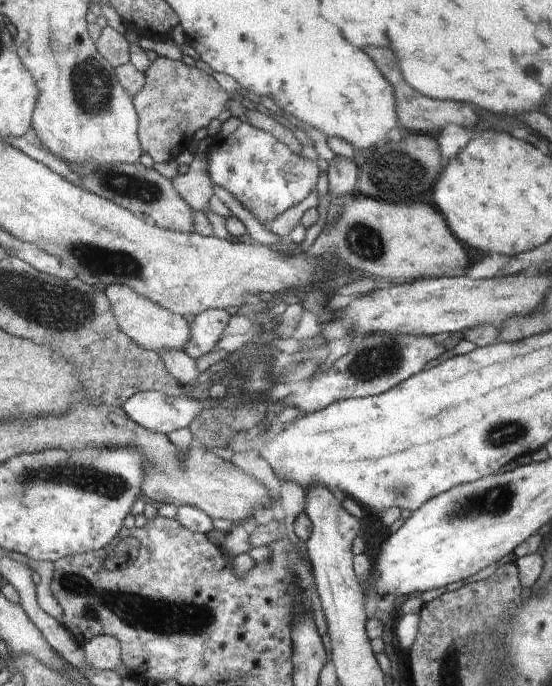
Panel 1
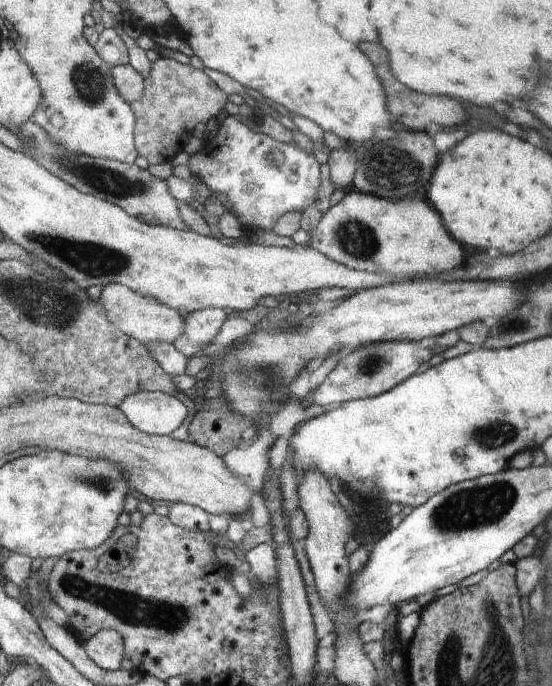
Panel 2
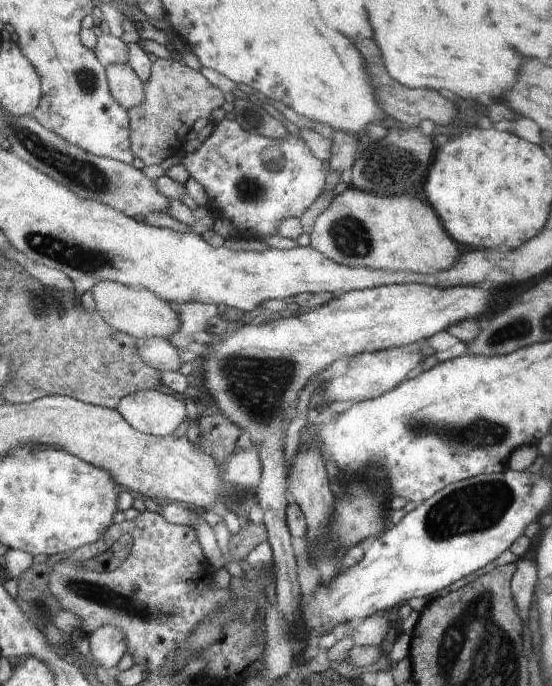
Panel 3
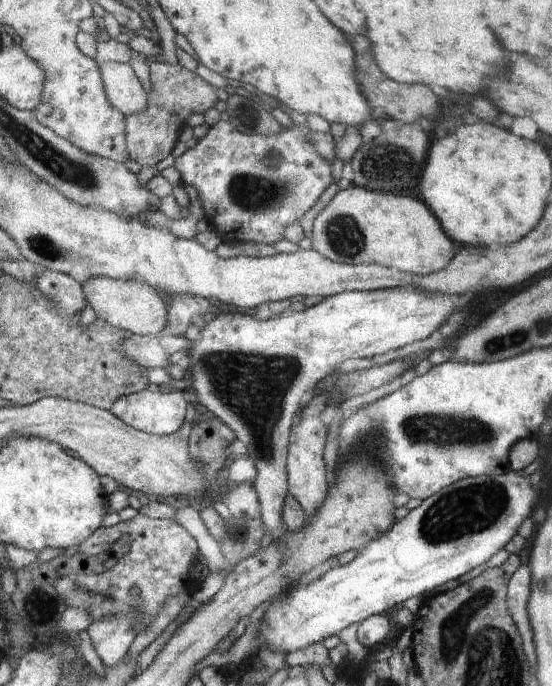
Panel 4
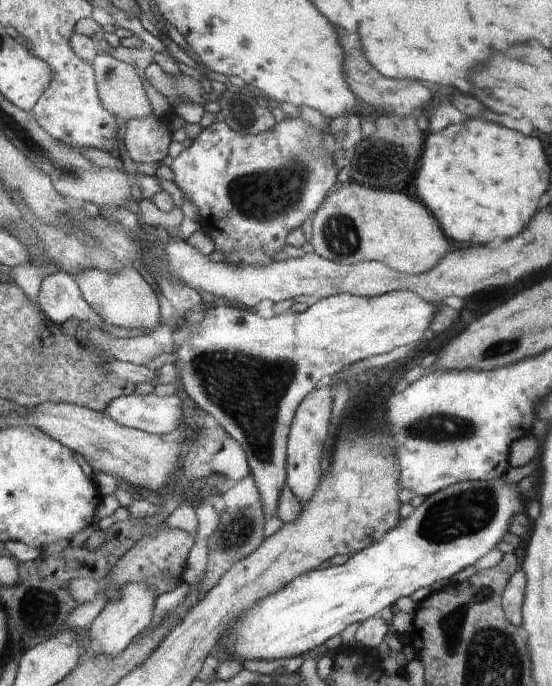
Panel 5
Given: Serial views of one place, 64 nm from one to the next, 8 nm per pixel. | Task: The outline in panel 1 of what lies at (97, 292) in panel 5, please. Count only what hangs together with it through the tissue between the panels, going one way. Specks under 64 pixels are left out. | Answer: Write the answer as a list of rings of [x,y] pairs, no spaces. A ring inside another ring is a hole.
[[[107,285],[106,294],[113,305],[113,313],[116,315],[118,326],[138,346],[160,352],[162,348],[166,350],[182,350],[188,344],[190,338],[190,323],[183,316],[174,314],[159,304],[148,300],[145,296],[138,296],[133,288],[126,285]]]

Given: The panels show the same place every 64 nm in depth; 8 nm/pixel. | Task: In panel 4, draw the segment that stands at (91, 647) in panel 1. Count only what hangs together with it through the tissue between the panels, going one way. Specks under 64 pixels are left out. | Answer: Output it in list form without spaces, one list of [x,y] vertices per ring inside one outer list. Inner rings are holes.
[[[110,614],[106,618],[94,620],[87,631],[103,664],[114,666],[125,658],[138,634],[138,626],[134,626],[134,618],[126,618],[124,614]]]

